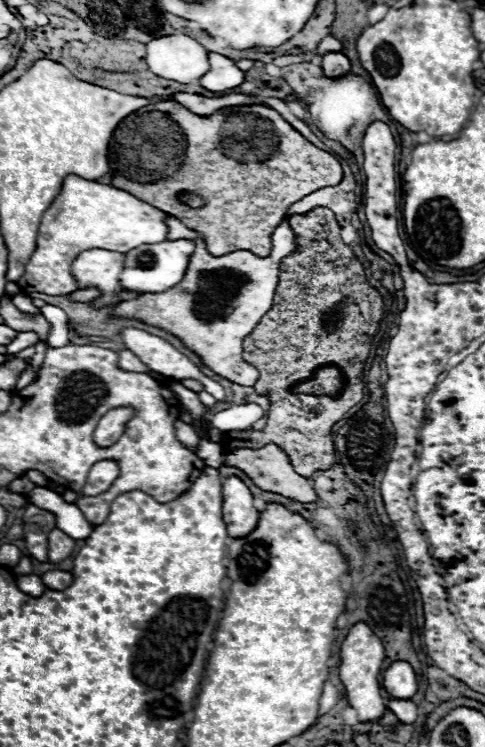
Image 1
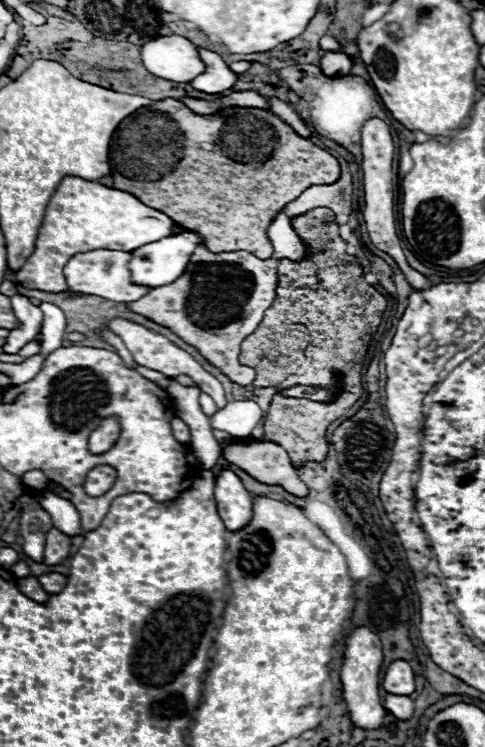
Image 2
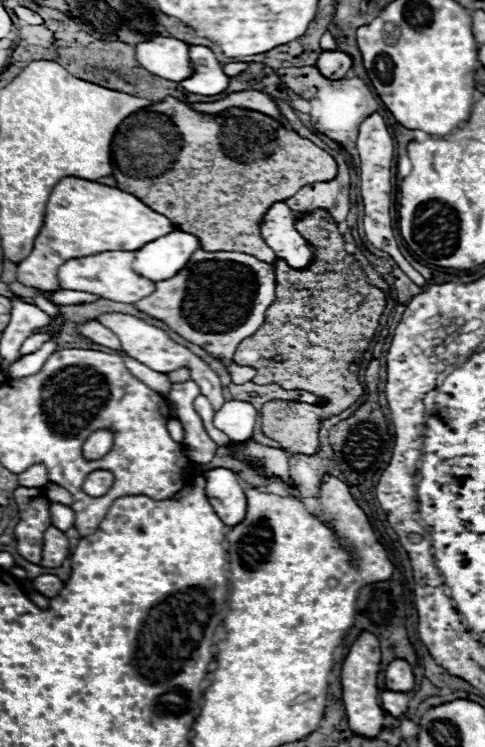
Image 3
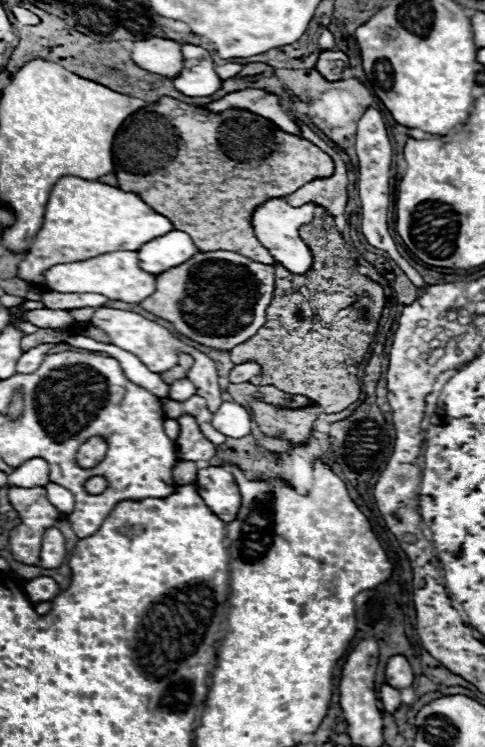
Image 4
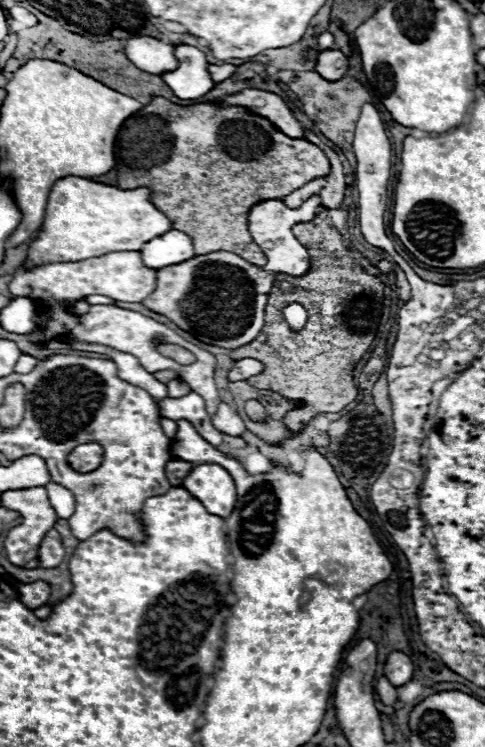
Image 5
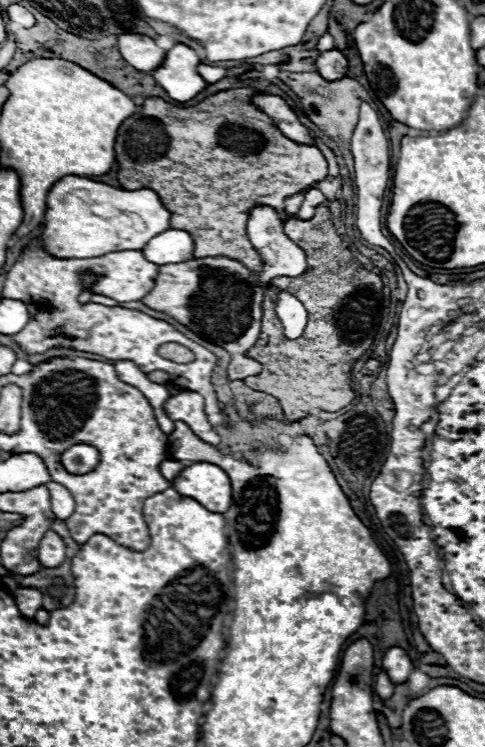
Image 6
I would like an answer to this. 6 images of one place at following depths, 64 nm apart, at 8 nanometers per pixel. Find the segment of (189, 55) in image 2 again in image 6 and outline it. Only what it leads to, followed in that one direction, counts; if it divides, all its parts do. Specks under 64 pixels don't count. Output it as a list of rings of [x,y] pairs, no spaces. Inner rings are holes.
[[[122,34],[118,38],[118,48],[120,48],[122,58],[130,66],[136,66],[136,70],[144,70],[144,72],[154,72],[156,66],[160,66],[166,58],[166,50],[160,48],[148,36]]]

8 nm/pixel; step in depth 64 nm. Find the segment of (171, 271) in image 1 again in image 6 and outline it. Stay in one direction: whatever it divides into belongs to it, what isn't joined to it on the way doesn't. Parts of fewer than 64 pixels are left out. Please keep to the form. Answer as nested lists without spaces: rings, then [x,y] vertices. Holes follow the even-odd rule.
[[[166,230],[164,234],[158,234],[144,246],[144,258],[156,266],[164,264],[178,264],[192,260],[194,252],[194,240],[184,230]]]

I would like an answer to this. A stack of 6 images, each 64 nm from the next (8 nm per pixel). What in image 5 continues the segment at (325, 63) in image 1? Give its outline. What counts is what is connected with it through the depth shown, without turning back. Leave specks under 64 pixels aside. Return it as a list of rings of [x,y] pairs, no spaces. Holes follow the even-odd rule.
[[[324,50],[314,68],[322,78],[336,82],[348,72],[348,58],[340,50]]]

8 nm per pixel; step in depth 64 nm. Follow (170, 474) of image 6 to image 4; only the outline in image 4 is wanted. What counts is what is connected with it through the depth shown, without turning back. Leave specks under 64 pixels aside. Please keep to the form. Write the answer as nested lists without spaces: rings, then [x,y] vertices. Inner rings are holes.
[[[180,460],[176,466],[174,466],[174,480],[178,486],[182,484],[190,484],[198,474],[198,466],[194,462],[186,462],[186,460]]]

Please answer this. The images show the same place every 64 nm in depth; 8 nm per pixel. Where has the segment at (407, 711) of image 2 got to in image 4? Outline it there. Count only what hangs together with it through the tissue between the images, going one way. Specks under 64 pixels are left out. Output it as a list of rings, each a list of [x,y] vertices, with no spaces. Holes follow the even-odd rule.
[[[384,684],[382,688],[380,688],[380,702],[382,702],[382,706],[384,706],[384,710],[386,712],[390,712],[390,714],[394,714],[400,706],[402,706],[402,698],[400,698],[400,692],[396,690],[396,688],[392,688],[392,686],[388,686],[388,684]]]

